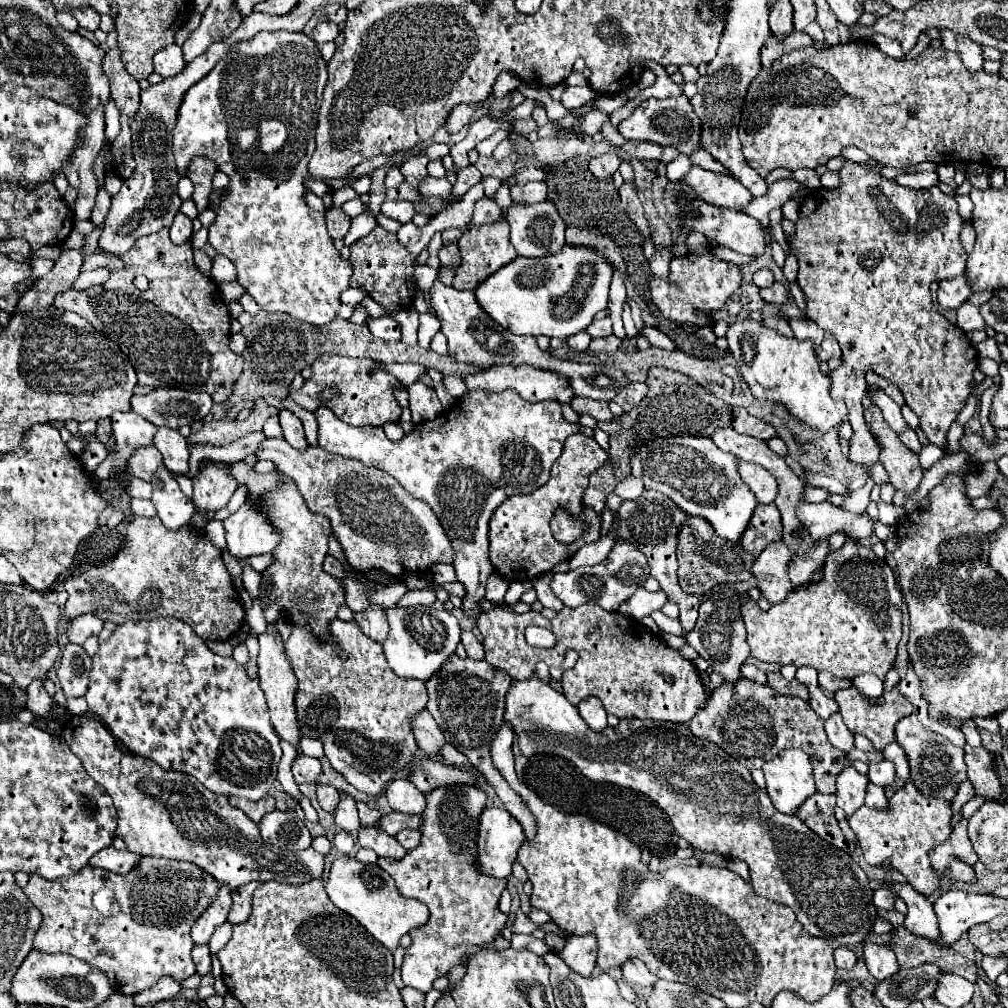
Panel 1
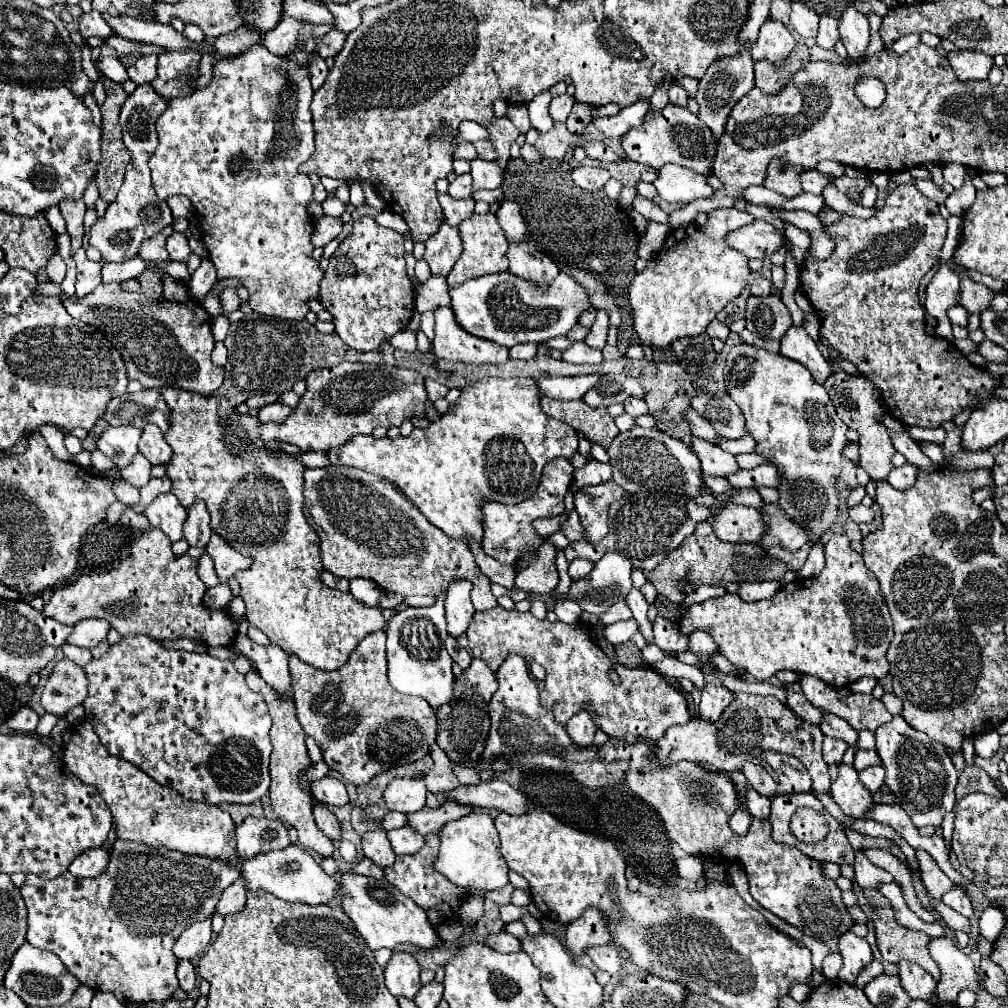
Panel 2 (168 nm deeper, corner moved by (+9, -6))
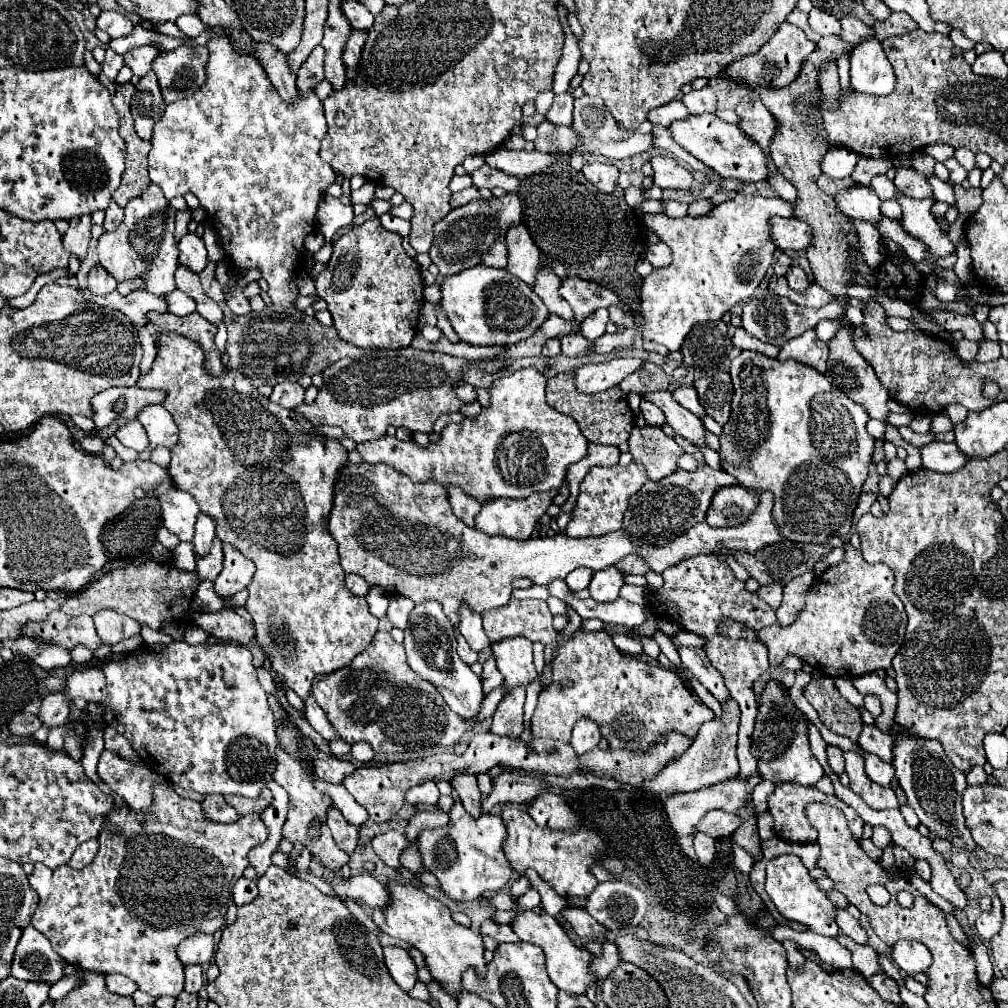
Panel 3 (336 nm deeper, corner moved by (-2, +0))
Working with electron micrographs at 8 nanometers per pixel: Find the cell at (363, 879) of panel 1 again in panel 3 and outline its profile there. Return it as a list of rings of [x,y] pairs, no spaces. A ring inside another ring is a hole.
[[[397,881],[389,883],[389,893],[391,893],[391,905],[385,909],[377,909],[373,913],[375,925],[385,931],[387,935],[411,943],[421,955],[425,957],[425,967],[429,969],[431,977],[443,985],[443,989],[457,997],[463,991],[461,977],[465,969],[475,969],[477,977],[485,975],[487,961],[483,957],[483,939],[479,933],[471,931],[469,927],[463,927],[451,919],[451,911],[425,895],[421,889],[415,889],[411,885],[401,885]]]

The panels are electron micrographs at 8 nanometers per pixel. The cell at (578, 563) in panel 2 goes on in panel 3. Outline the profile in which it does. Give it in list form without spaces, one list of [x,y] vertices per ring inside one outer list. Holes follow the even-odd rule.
[[[581,567],[581,569],[577,569],[577,571],[571,571],[571,573],[569,573],[569,579],[565,579],[565,581],[567,581],[567,585],[569,585],[571,591],[581,591],[581,589],[585,589],[585,587],[589,585],[591,575],[593,575],[593,571]]]

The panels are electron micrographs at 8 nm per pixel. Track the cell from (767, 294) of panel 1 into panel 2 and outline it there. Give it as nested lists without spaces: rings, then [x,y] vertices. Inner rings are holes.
[[[778,295],[750,297],[746,305],[746,329],[762,339],[780,339],[792,325],[790,313]]]

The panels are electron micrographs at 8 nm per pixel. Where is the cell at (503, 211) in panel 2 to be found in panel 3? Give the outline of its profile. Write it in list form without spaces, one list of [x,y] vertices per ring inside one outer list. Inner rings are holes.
[[[525,225],[509,227],[507,231],[507,271],[521,281],[525,281],[529,287],[533,287],[541,257],[537,257],[537,247],[531,239],[531,235],[525,231]]]

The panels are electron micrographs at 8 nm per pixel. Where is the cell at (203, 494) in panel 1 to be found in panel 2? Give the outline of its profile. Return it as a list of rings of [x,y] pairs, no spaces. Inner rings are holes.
[[[194,501],[188,509],[188,519],[184,523],[184,539],[192,547],[206,547],[210,541],[212,529],[210,529],[210,515],[206,513],[206,505],[202,501]]]

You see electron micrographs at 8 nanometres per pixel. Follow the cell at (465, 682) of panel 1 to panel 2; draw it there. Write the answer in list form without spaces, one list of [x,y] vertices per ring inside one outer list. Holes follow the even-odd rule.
[[[474,659],[470,663],[470,667],[464,669],[462,675],[458,675],[454,681],[454,701],[450,701],[450,705],[442,705],[442,707],[434,709],[436,717],[438,717],[436,743],[450,757],[450,761],[462,761],[462,757],[480,757],[482,755],[486,737],[488,737],[488,729],[490,729],[488,703],[496,689],[498,689],[496,675],[490,673],[490,667],[484,661]]]

